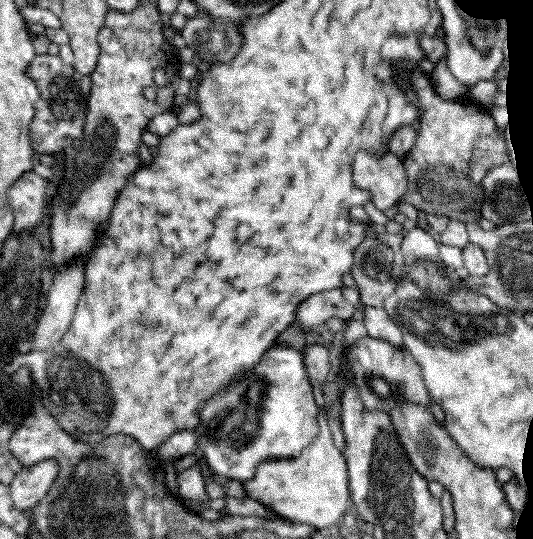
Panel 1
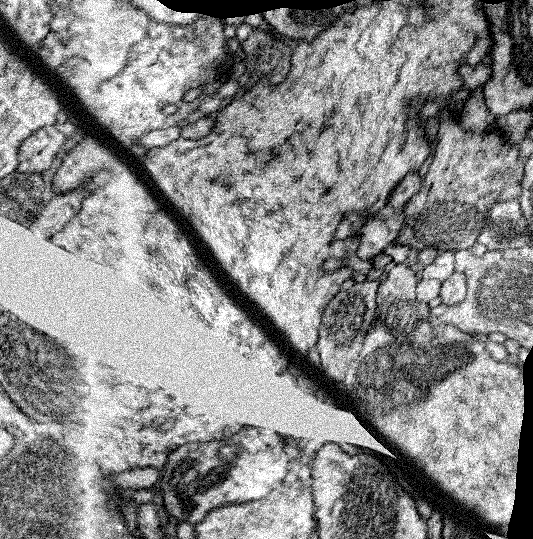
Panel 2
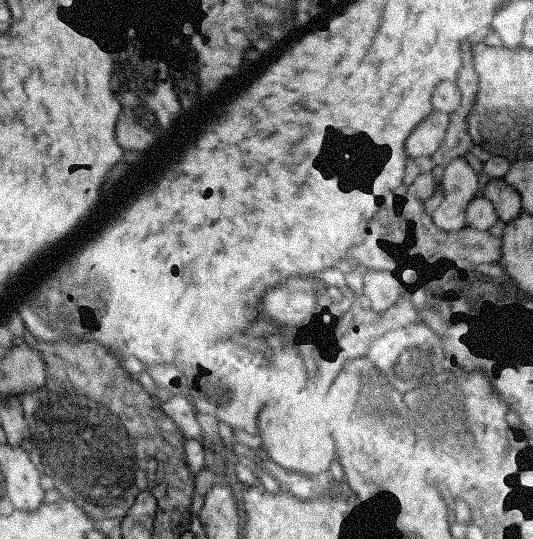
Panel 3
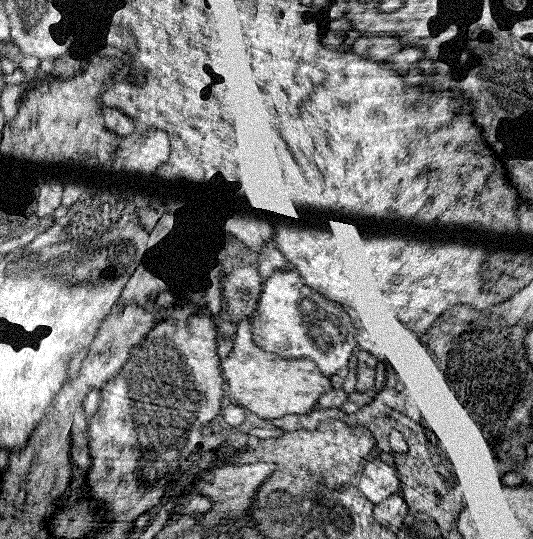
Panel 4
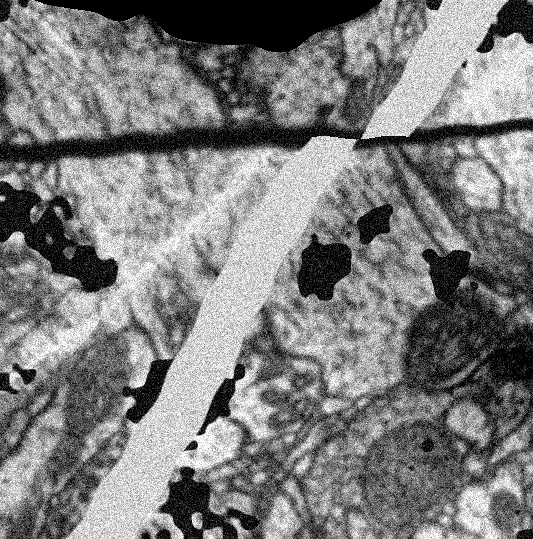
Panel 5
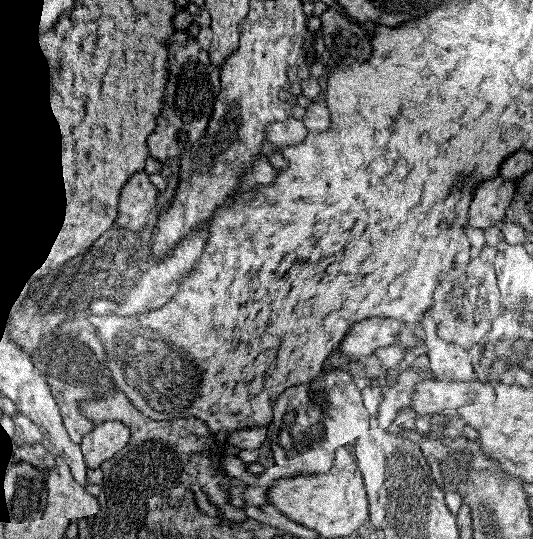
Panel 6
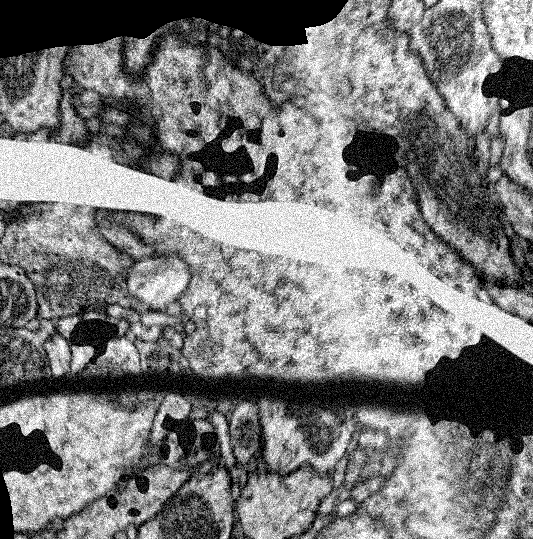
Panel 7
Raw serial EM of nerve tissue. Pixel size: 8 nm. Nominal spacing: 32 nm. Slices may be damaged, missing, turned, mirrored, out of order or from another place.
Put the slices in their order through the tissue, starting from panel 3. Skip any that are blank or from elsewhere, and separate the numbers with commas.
3, 5, 6, 2, 1, 4, 7

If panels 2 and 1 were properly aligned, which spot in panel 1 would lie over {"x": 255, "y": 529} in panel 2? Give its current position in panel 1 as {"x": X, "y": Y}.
{"x": 307, "y": 490}

